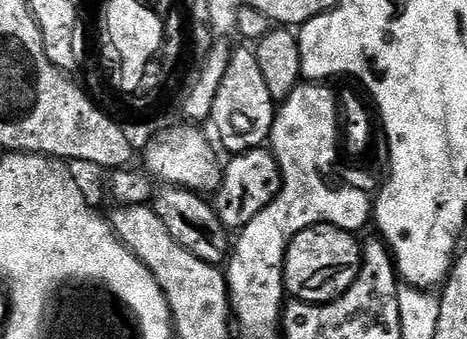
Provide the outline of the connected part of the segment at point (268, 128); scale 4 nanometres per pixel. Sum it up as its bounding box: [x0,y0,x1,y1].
[210,45,277,155]

